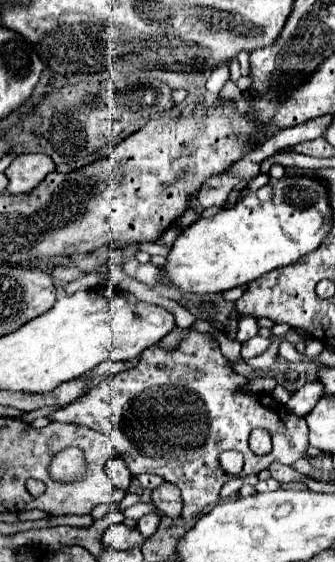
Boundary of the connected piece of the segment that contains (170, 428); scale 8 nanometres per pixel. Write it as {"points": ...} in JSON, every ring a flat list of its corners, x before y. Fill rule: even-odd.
{"points":[[192,331,188,333,186,339,182,339,176,351,162,351,160,345,148,347,148,351,140,355,140,361,132,371,118,373,110,377,108,383,104,381,92,387,80,401,56,409,52,415,48,415,48,419,58,423,76,423,80,427,90,427,94,431,112,437,114,449,126,461,132,475,154,473,180,487,184,499,182,519,192,521,200,511,204,511,204,507,220,501,220,489,230,479,230,475,224,473,218,461,222,451,236,449,244,453,244,469,240,477,246,477,246,475,258,475,260,471,268,469,274,461,292,465,308,449,308,425,304,423,304,417,294,415,286,405,278,403,272,395,258,393,254,401,244,391,240,391,248,381,250,381,248,377,234,373,226,357,220,353,218,343,210,335],[254,427,266,429,272,437,272,451,264,457,258,457,248,449,248,435]]}

